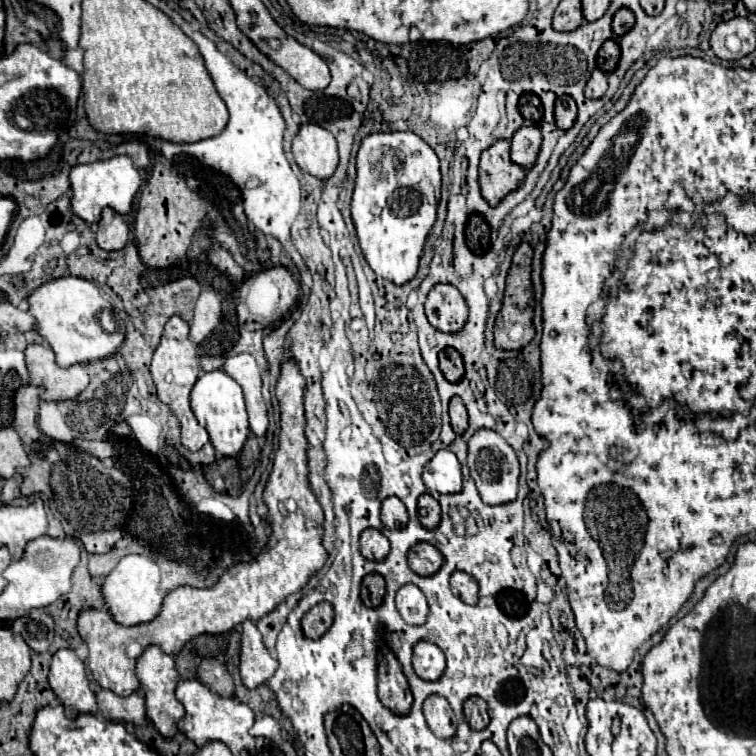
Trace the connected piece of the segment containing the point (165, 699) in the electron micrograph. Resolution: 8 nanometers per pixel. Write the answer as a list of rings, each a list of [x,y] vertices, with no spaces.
[[[148,646],[136,662],[136,676],[140,680],[140,690],[144,692],[148,720],[154,724],[154,728],[160,736],[164,736],[166,740],[172,740],[176,736],[176,730],[178,730],[178,720],[184,716],[184,706],[174,696],[176,682],[178,682],[174,658],[166,652],[162,652],[158,646]]]

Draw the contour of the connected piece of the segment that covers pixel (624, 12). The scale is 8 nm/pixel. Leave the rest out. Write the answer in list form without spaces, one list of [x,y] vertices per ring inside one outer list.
[[[620,8],[620,10],[614,14],[612,30],[614,30],[618,36],[622,36],[622,34],[626,34],[632,26],[634,26],[634,14],[632,14],[628,8]]]

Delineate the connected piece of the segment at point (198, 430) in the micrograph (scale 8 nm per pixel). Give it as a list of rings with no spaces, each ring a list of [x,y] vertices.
[[[172,316],[166,326],[164,326],[164,334],[162,340],[158,344],[158,348],[154,350],[154,358],[152,358],[152,366],[150,366],[150,374],[156,386],[156,396],[160,402],[168,404],[170,410],[176,414],[176,418],[180,420],[180,428],[182,428],[182,444],[196,452],[200,450],[206,442],[208,442],[208,432],[198,424],[198,420],[194,418],[194,412],[190,408],[190,390],[198,380],[198,372],[200,372],[200,358],[196,352],[196,346],[188,340],[188,324],[178,318]]]

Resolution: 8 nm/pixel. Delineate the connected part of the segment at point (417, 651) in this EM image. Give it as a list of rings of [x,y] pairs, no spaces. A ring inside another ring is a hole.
[[[420,640],[414,644],[412,666],[420,678],[438,680],[442,676],[442,670],[446,668],[446,658],[436,644]]]

